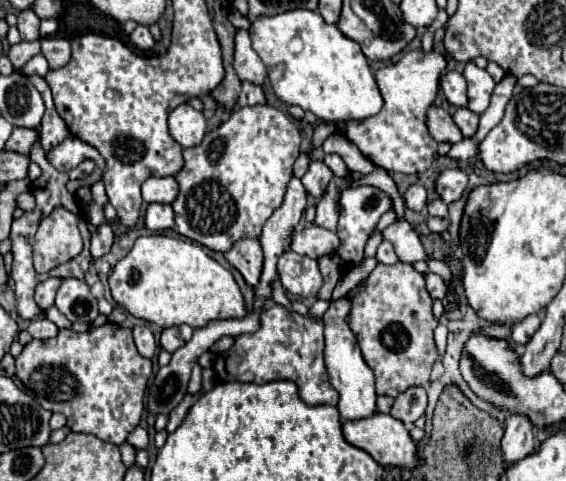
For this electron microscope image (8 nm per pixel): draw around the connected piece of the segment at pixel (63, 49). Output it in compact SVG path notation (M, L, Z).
M41 38L41 54L47 58L49 68L61 68L71 58L71 46L65 38Z

